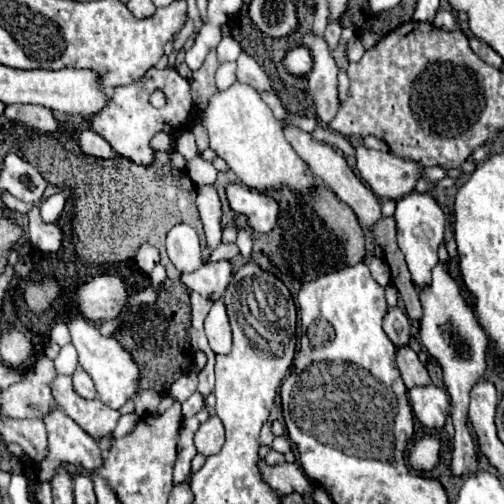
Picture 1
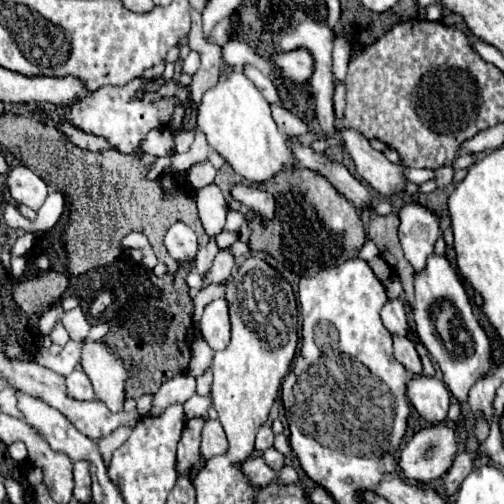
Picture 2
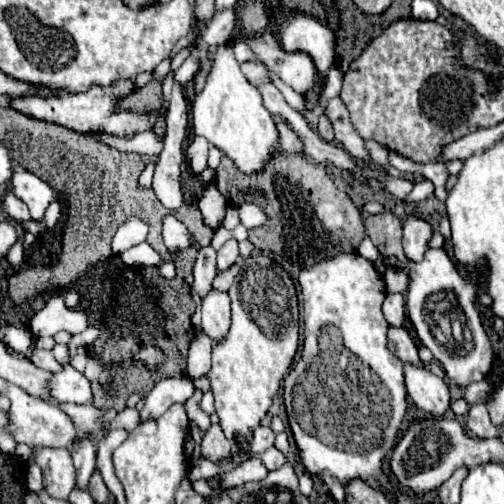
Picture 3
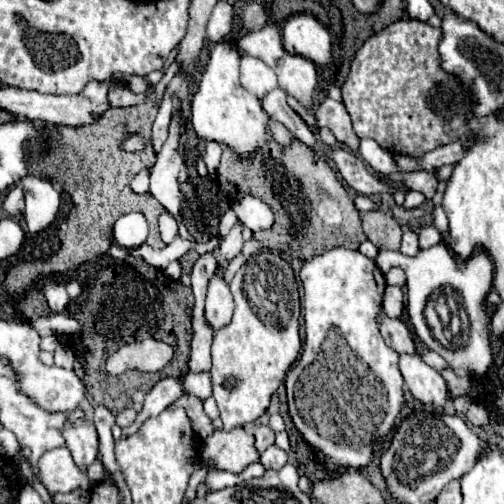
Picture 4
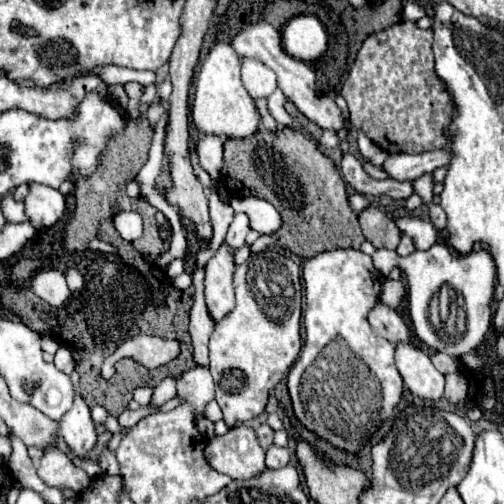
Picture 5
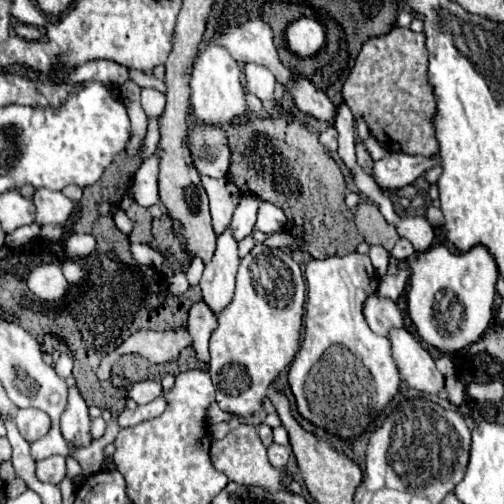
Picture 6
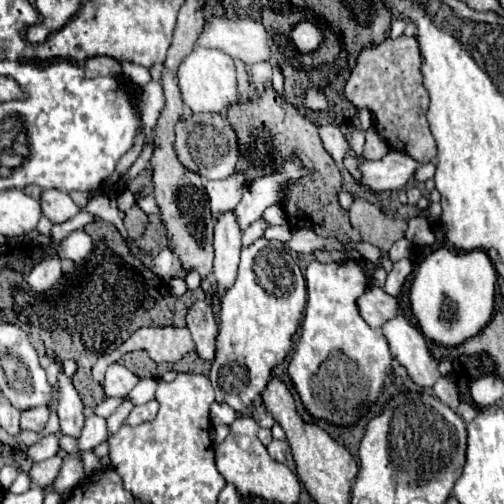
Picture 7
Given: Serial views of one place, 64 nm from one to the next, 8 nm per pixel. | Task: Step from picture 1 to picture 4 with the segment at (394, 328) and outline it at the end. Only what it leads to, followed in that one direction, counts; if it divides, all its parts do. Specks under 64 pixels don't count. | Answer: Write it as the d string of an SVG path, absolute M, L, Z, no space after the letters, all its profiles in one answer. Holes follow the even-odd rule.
M386 286L384 292L384 300L382 300L382 310L390 316L390 318L398 318L402 314L404 308L404 292L400 286Z

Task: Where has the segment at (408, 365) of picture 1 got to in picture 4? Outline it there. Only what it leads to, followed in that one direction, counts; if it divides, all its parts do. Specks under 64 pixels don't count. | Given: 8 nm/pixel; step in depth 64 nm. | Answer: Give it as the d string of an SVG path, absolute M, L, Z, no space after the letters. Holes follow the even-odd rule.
M380 312L378 316L378 326L380 326L380 334L386 340L386 344L390 348L394 348L396 352L414 352L414 342L410 336L410 330L406 328L406 324L398 318L390 318L384 316L384 312Z

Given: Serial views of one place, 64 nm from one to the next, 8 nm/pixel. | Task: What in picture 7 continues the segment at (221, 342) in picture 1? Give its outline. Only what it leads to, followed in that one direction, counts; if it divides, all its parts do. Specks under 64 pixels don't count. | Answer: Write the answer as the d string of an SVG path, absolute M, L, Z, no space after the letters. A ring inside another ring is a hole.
M228 210L224 212L220 218L216 218L216 224L214 224L214 270L212 274L202 280L202 288L206 292L206 296L210 298L208 294L208 288L212 288L214 284L218 286L218 296L224 294L226 288L232 286L232 282L236 280L236 272L238 272L238 260L240 260L240 248L242 248L242 242L240 242L240 236L242 236L242 230L238 226L238 220L236 220L236 214L234 210Z

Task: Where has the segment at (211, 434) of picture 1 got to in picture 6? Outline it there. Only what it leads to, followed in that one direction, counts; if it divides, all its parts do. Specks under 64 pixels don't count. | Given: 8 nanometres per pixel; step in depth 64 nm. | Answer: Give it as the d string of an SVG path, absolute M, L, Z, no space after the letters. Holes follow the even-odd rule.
M240 424L236 428L232 428L226 438L214 440L210 456L212 456L214 468L224 472L228 476L228 480L232 480L236 484L262 486L262 488L268 488L268 492L276 492L282 488L282 472L284 470L272 468L272 464L268 462L268 456L266 456L266 448L260 442L258 432L252 424Z

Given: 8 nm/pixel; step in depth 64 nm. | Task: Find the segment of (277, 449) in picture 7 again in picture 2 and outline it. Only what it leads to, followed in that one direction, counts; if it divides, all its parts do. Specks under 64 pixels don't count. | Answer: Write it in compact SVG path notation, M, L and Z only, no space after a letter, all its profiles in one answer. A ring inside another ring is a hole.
M268 448L268 450L262 454L262 458L264 458L264 462L266 462L272 470L280 470L280 468L284 466L284 456L282 456L278 450L274 450L274 448Z

